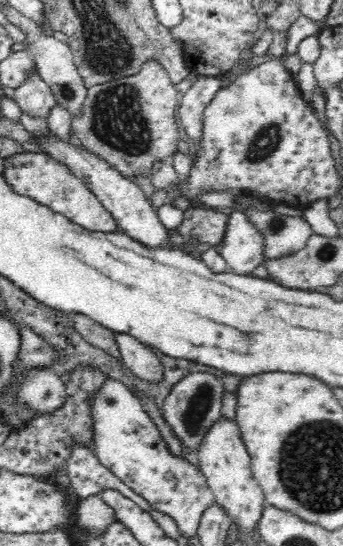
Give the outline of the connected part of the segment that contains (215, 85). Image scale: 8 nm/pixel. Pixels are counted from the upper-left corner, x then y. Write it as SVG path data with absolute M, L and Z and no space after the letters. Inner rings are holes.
M199 76L197 83L186 91L180 101L178 117L195 144L199 143L202 135L203 111L221 88L220 78Z

